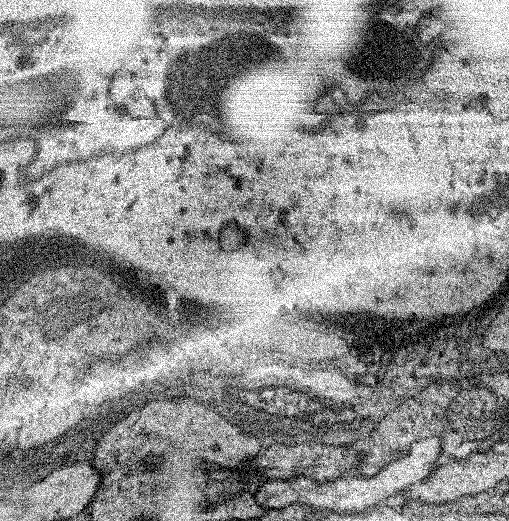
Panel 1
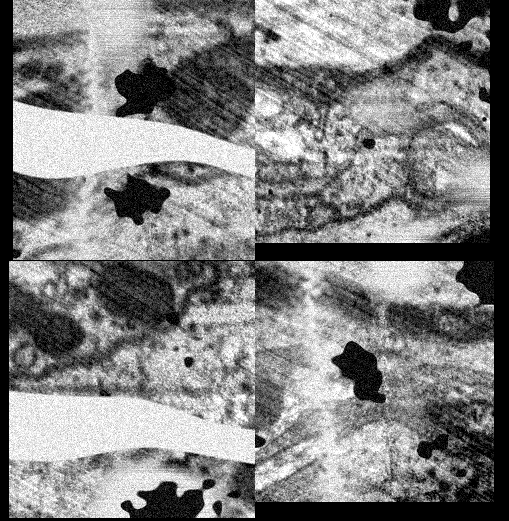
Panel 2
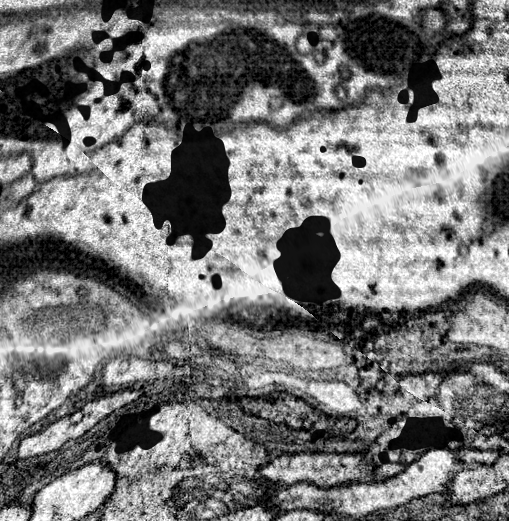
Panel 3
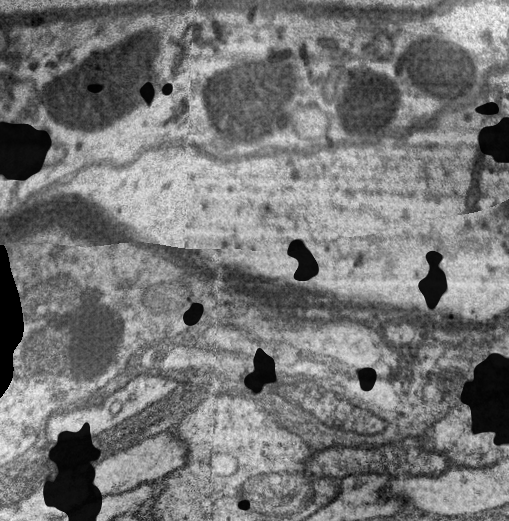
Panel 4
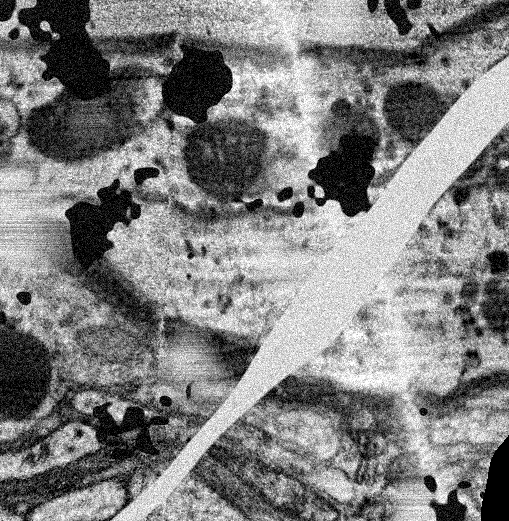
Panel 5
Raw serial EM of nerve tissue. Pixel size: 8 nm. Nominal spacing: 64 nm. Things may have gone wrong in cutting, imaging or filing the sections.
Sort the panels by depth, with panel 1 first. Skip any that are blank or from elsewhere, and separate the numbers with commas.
1, 3, 2, 4, 5

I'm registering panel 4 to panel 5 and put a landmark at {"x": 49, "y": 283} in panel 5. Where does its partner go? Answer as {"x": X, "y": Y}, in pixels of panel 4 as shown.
{"x": 125, "y": 250}

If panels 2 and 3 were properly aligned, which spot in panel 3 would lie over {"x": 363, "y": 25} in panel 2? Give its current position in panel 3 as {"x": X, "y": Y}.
{"x": 403, "y": 263}

